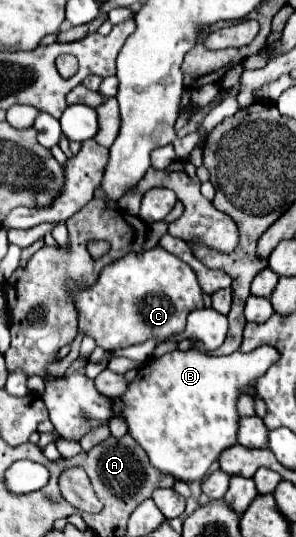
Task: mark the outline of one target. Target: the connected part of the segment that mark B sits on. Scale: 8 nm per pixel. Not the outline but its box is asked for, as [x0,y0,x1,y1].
[42,344,280,484]

